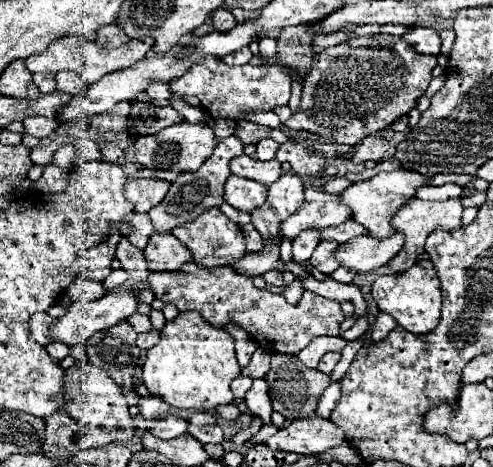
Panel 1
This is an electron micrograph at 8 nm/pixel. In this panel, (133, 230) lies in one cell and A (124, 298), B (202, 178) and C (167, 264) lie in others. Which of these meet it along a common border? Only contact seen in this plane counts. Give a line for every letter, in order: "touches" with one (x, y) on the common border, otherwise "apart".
A: apart
B: touches (150, 220)
C: touches (147, 240)

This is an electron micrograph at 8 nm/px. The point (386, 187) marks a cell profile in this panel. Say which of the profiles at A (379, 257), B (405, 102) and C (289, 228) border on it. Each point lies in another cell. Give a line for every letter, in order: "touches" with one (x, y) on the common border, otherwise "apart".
A: touches (380, 237)
B: apart
C: touches (347, 205)

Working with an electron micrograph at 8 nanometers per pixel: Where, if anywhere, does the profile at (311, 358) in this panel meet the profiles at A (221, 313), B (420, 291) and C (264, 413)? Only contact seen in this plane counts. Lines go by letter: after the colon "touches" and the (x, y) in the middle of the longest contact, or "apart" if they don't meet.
A: touches (316, 337)
B: apart
C: apart

